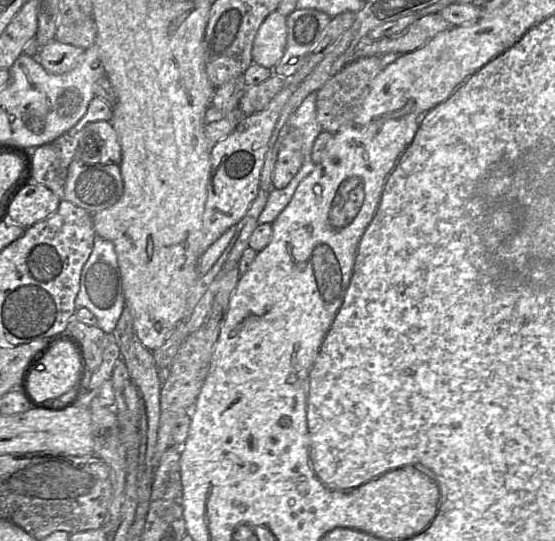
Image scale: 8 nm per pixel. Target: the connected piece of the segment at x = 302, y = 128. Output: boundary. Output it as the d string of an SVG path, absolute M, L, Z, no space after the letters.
M314 91L304 98L290 119L290 130L301 135L302 155L311 155L315 139L323 131L317 121L316 97Z

